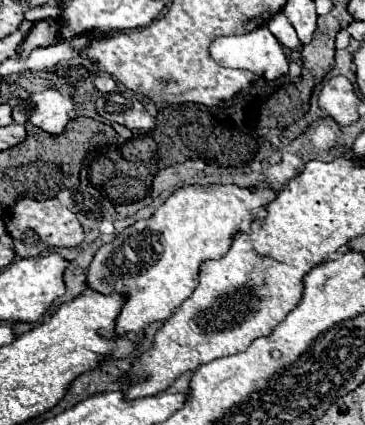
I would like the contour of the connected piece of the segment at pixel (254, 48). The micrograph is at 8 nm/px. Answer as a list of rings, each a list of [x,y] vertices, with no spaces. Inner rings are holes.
[[[259,26],[251,32],[247,32],[245,36],[223,36],[219,40],[215,40],[211,44],[211,56],[227,66],[227,68],[241,68],[241,70],[249,70],[257,76],[263,76],[267,80],[275,80],[279,76],[287,74],[287,58],[283,54],[283,46],[279,44],[279,40],[269,32],[267,26]]]

